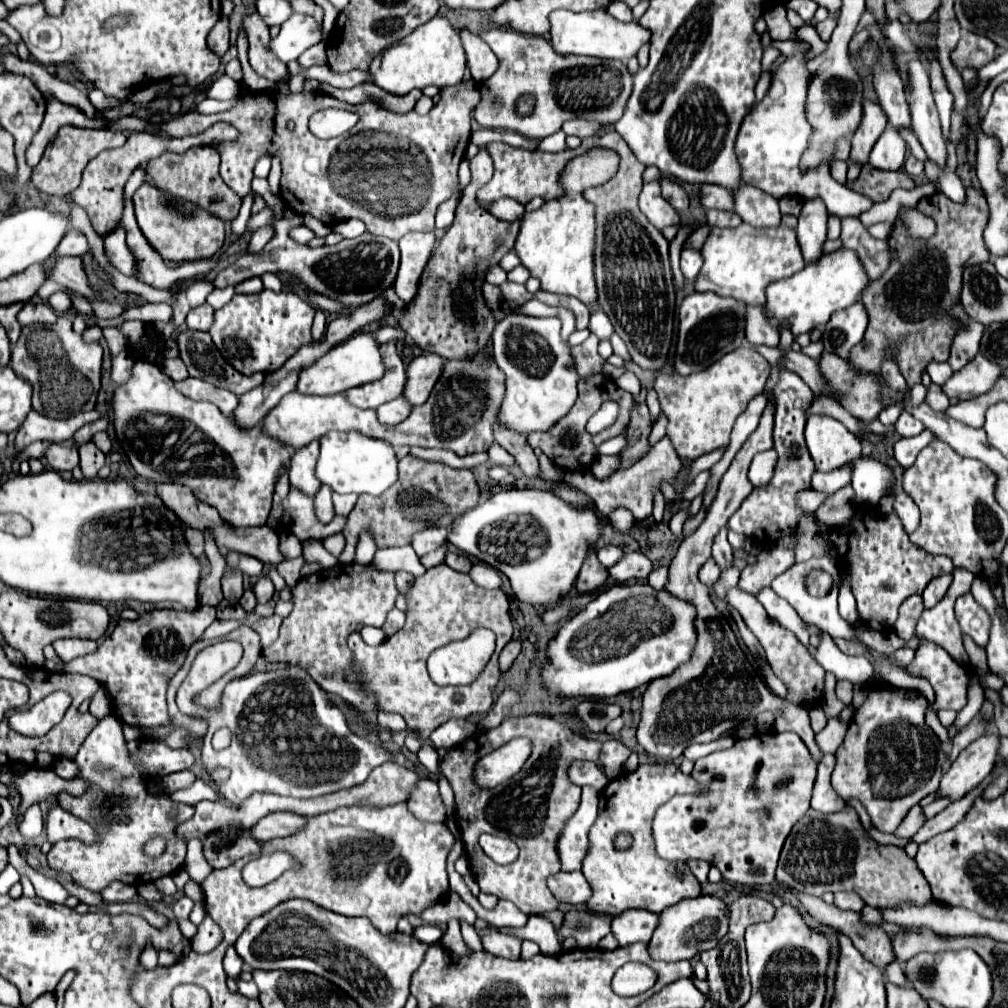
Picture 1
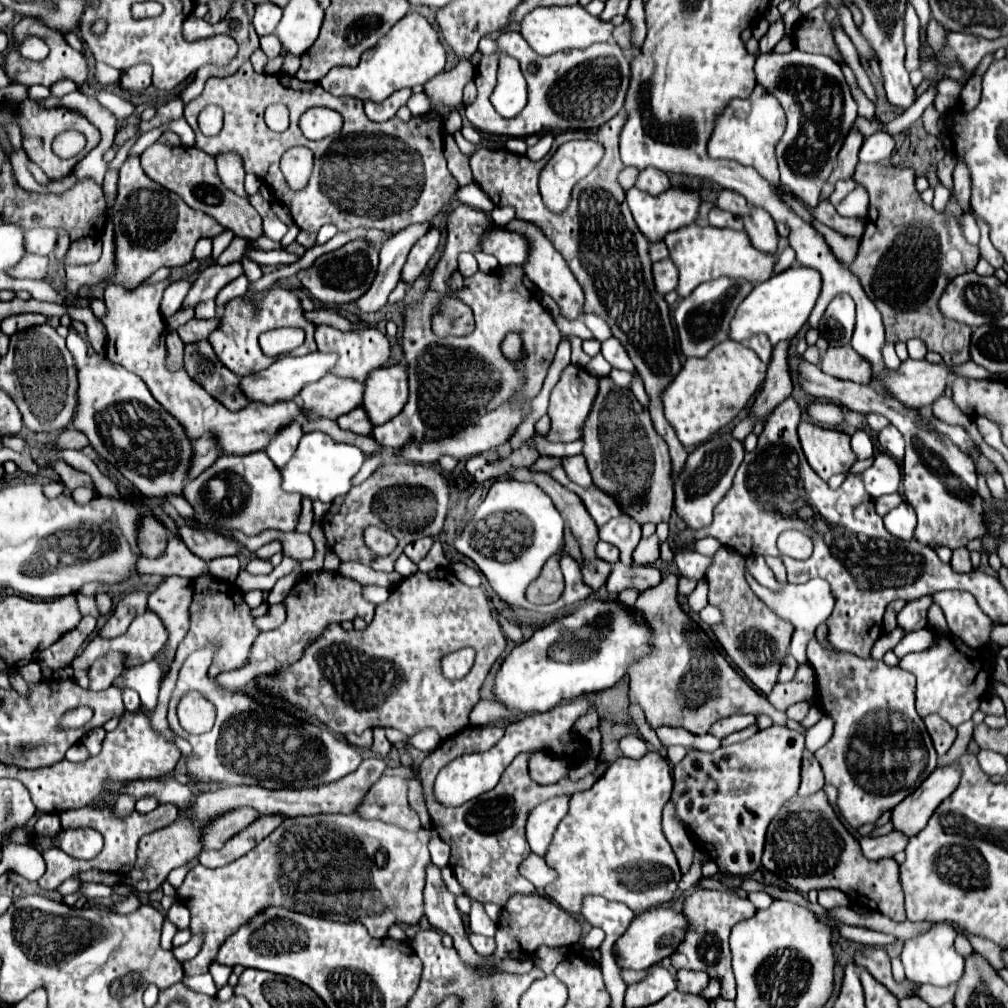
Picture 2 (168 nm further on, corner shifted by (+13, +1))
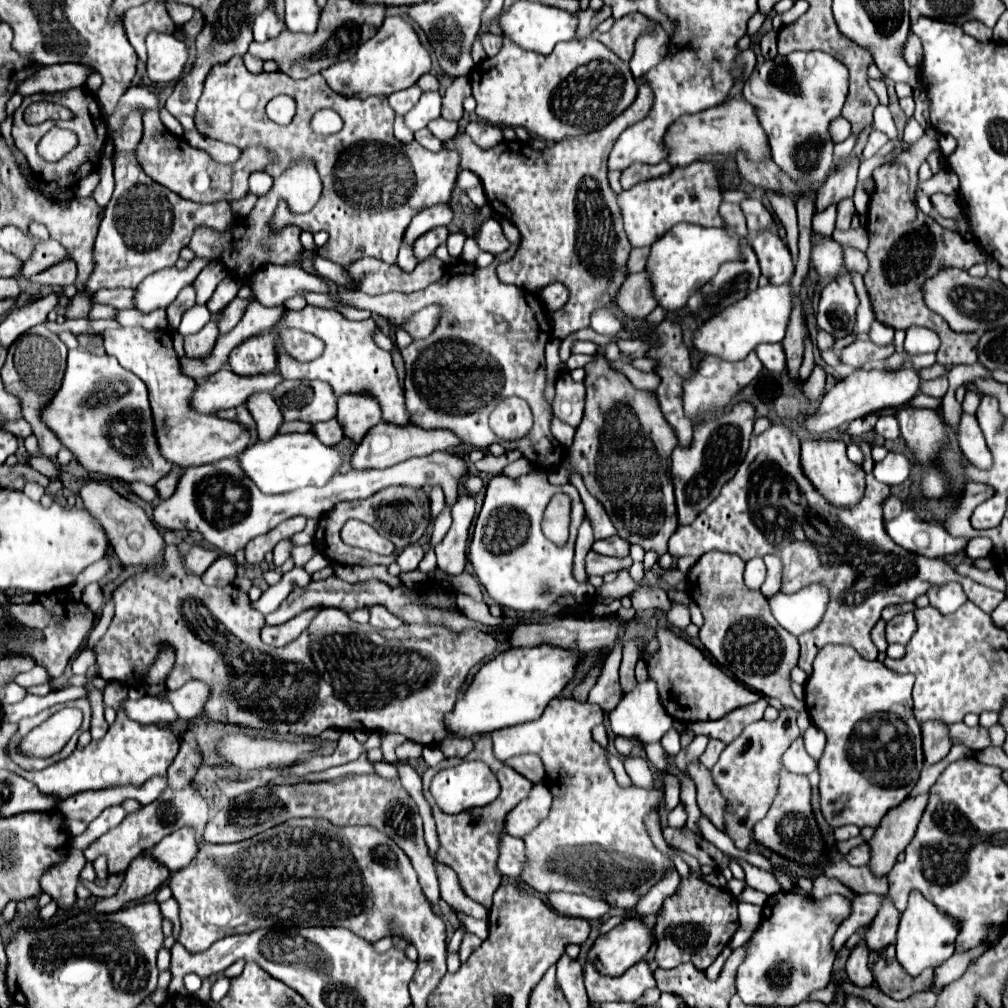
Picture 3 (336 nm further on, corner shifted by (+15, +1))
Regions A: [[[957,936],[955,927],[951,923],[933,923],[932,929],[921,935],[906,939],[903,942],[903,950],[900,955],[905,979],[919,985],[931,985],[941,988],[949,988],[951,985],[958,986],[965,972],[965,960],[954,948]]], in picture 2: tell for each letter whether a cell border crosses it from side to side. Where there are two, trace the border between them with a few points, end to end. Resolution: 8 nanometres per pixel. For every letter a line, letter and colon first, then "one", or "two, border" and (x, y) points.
A: one

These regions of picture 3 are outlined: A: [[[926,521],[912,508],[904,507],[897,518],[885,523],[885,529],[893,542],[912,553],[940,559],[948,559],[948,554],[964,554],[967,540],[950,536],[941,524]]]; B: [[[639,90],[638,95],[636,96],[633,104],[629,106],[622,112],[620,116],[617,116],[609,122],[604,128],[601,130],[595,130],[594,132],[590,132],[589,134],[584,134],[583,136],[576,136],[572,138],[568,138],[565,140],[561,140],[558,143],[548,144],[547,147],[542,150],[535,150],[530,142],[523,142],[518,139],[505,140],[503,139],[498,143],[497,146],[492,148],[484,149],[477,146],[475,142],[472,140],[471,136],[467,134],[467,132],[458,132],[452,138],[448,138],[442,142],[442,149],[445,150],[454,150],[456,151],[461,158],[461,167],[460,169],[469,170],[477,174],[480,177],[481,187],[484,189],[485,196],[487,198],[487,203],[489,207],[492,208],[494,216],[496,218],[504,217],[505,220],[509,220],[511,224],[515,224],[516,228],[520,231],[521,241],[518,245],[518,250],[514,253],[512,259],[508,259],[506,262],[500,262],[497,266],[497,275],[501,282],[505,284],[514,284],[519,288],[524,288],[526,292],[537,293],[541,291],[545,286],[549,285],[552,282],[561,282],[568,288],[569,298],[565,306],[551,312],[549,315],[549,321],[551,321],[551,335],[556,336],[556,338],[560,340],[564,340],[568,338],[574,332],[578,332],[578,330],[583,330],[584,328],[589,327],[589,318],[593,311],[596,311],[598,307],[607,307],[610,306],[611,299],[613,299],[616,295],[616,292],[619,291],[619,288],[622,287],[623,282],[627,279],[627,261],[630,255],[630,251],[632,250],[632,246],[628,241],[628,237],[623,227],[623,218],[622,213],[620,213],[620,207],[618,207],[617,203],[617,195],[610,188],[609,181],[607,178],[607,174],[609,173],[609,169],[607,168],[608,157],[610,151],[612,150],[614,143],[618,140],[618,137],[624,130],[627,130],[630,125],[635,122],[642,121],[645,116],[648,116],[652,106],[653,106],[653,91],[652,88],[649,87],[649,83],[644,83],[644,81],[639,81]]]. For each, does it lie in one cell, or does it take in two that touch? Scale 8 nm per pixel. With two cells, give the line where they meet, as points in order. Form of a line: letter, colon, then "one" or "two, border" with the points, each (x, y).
A: one
B: one

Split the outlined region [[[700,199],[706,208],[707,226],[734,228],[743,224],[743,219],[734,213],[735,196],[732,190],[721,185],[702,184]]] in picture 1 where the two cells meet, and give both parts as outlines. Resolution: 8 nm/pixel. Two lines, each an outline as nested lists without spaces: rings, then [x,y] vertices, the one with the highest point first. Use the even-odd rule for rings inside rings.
[[[702,184],[700,199],[706,210],[716,209],[734,212],[735,196],[733,191],[721,185]]]
[[[706,210],[706,225],[716,228],[734,228],[743,224],[743,219],[732,211]]]

